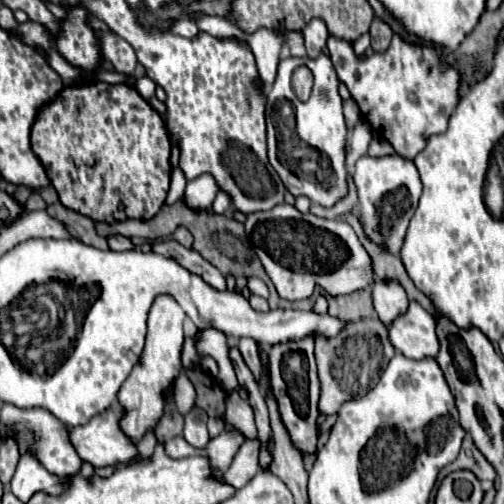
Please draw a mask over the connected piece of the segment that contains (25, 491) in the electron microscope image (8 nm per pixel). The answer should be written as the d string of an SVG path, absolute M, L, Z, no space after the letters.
M27 453L19 459L15 475L11 479L11 491L17 499L21 499L23 503L27 503L27 499L37 493L37 491L45 491L49 495L59 495L65 489L65 479L51 475L37 459L35 455Z

